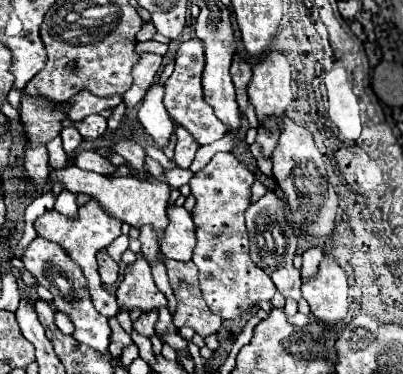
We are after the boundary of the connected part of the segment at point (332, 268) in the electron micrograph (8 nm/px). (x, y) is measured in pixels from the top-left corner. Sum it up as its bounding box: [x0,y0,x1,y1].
[303,256,347,326]

